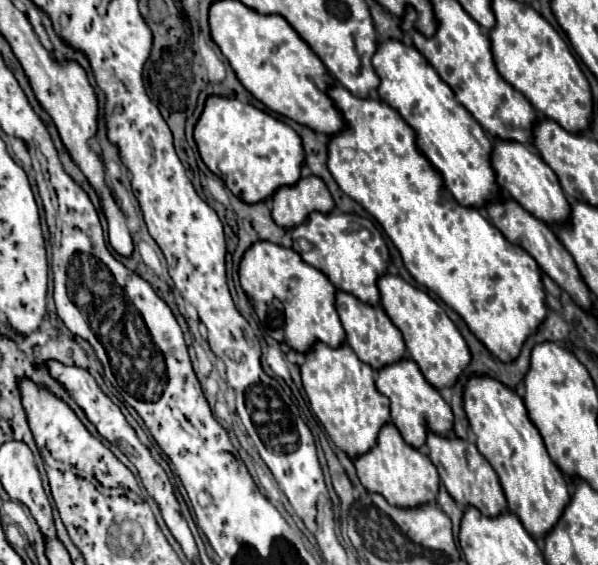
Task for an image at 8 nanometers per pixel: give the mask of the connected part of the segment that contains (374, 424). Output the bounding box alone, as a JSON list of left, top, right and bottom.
[301,343,389,459]

